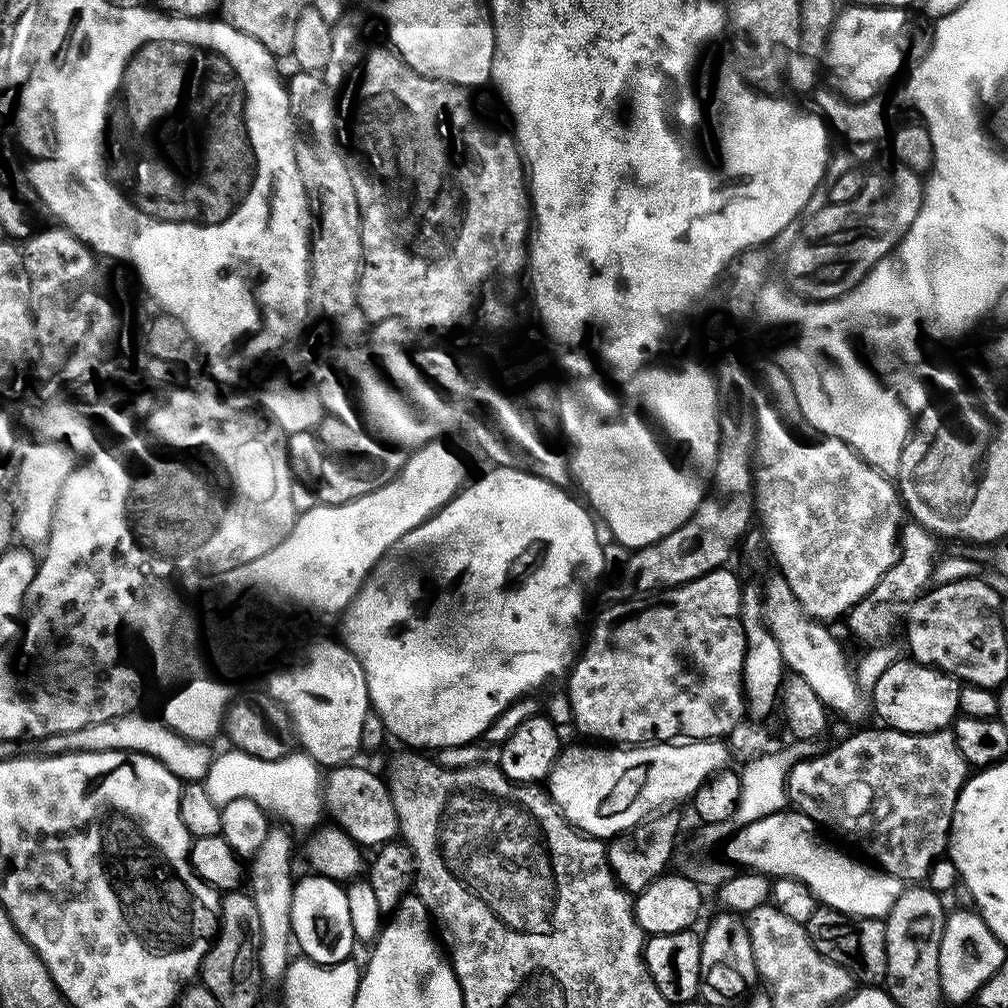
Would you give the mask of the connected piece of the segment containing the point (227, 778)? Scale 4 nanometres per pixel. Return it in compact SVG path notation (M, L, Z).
M227 751L213 759L202 781L206 794L210 794L215 804L223 806L232 800L253 800L265 813L281 816L285 820L281 821L292 830L312 830L321 823L322 772L311 756L289 754L280 760L263 760L245 752Z

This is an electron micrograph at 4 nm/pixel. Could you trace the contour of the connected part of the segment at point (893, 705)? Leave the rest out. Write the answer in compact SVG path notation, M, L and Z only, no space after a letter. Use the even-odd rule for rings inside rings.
M911 658L893 659L872 684L872 708L881 725L917 736L945 731L957 719L961 681ZM893 663L893 664L892 664ZM957 711L957 712L956 712ZM949 723L949 724L948 724Z

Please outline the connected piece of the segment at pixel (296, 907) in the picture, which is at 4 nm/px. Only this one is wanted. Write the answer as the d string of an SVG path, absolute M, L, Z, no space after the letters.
M307 874L295 881L292 889L292 901L290 902L290 922L292 923L292 933L295 947L301 948L303 955L315 964L337 964L349 959L353 955L352 944L354 937L350 926L350 902L347 891L337 881L326 878L319 874Z

